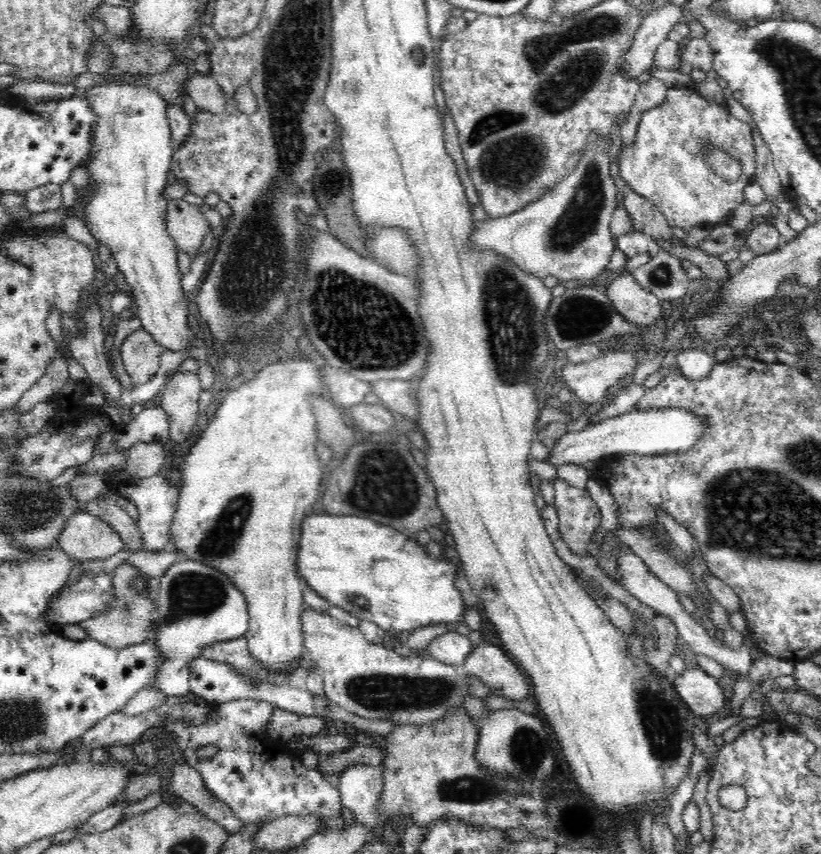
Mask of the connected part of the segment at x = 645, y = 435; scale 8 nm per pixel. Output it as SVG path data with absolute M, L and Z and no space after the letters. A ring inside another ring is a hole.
M650 408L650 410L633 409L628 413L590 424L582 429L582 431L564 434L557 440L553 448L550 448L547 462L548 464L552 464L552 466L558 467L562 466L562 464L584 465L586 462L594 462L608 456L624 453L652 456L667 452L684 452L700 440L700 437L703 435L703 430L706 427L707 420L706 422L700 420L698 414L690 412L685 408L658 408L658 410L654 410L653 408Z

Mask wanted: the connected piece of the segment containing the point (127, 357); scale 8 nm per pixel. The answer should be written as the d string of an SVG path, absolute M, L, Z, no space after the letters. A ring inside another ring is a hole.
M143 328L132 332L121 344L121 359L132 383L142 386L158 373L166 355L160 343Z

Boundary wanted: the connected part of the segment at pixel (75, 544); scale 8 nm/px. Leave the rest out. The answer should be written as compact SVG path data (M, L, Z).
M86 511L66 520L57 544L76 562L106 560L124 549L121 536L105 521Z

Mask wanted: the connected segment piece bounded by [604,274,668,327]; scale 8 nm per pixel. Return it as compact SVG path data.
M633 274L614 278L604 292L625 320L640 327L656 324L668 310L654 293L638 284Z

